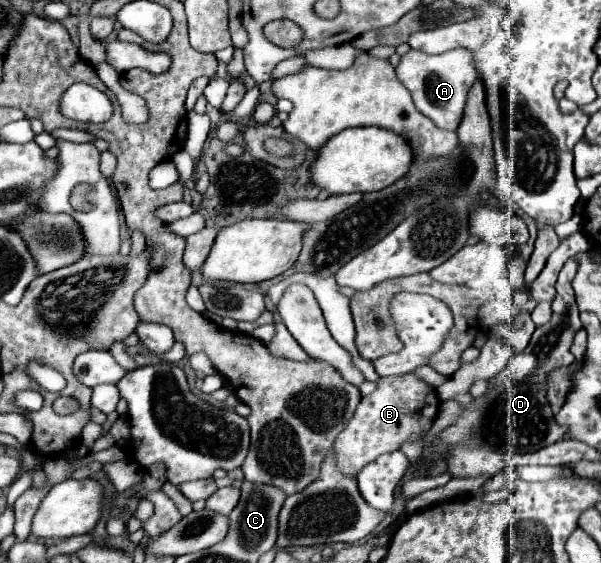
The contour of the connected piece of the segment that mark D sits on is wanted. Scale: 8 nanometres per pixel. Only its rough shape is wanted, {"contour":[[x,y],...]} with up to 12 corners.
{"contour":[[576,262],[556,282],[550,322],[512,354],[472,408],[496,450],[536,452],[564,438],[548,374],[574,362],[582,328]]}

